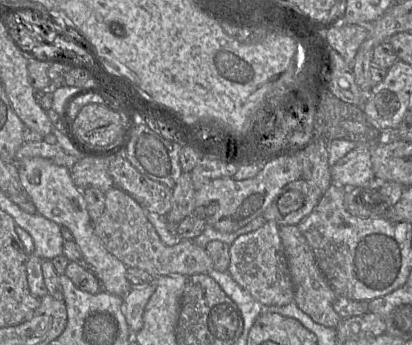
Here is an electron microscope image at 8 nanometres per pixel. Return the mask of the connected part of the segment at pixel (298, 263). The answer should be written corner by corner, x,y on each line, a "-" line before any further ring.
297,225
279,226
285,257
288,262
292,283
294,286
294,303
311,319
325,327
336,329
342,318
333,308
337,294
318,267
313,251

